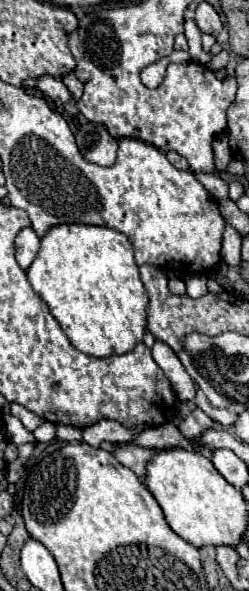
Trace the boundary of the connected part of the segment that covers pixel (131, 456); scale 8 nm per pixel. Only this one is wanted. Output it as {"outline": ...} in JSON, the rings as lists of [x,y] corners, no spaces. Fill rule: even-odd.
{"outline":[[[117,444],[113,454],[123,466],[131,468],[141,480],[145,480],[145,464],[151,460],[155,450],[147,450],[147,448],[139,448],[131,444]]]}

